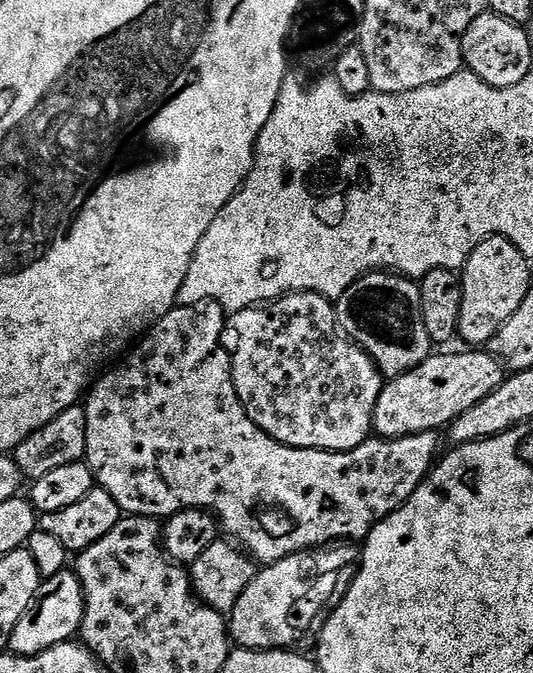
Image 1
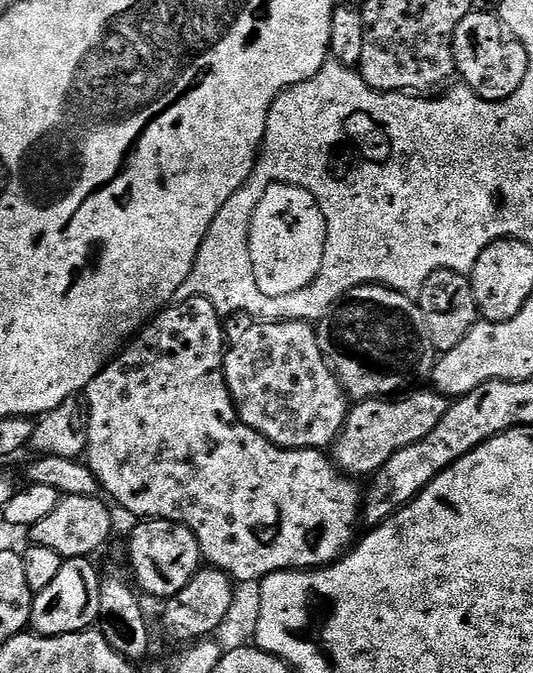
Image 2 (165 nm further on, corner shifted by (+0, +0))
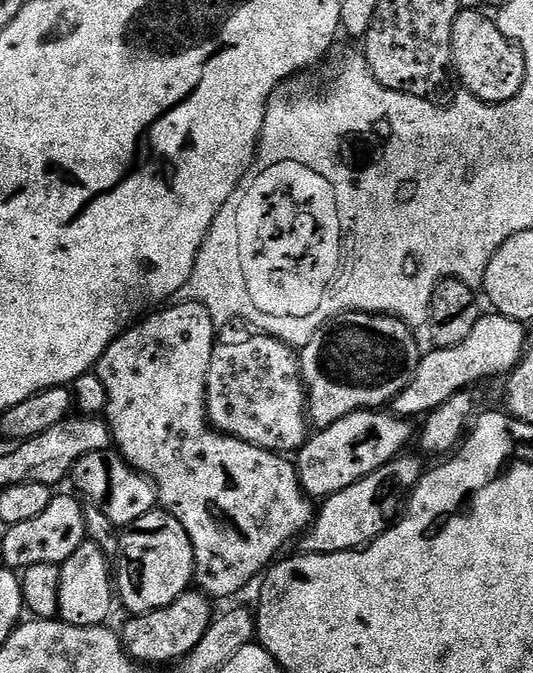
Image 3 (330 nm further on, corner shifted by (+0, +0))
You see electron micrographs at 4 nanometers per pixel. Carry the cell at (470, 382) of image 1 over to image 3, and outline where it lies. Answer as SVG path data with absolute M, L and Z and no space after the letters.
M365 410L346 414L346 418L338 418L334 426L326 426L309 435L294 460L304 492L310 498L327 498L374 474L374 470L401 455L411 440L413 443L414 428L412 432L408 424L411 423L405 417L388 410Z

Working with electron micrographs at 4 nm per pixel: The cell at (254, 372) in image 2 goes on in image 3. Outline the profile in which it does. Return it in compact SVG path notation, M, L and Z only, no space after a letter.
M267 334L255 335L248 336L245 340L236 340L233 344L220 342L213 347L204 399L208 423L217 432L271 452L299 453L310 435L306 389L304 377L300 374L300 361L297 353L283 340L276 340Z

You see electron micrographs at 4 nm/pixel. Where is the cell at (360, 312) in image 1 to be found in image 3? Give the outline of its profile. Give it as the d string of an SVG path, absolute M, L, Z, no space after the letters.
M346 312L331 320L299 349L308 419L313 429L334 426L338 418L391 405L410 386L422 347L409 325L391 314Z

